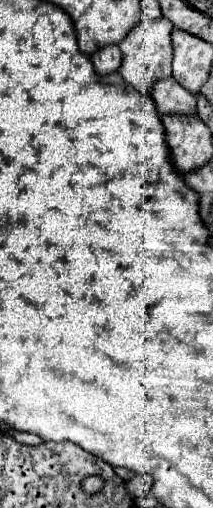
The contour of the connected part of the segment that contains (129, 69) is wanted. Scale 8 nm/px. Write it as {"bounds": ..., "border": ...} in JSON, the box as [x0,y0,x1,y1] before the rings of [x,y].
{"bounds":[119,16,173,98],"border":[[[165,16],[155,20],[141,20],[131,28],[131,32],[119,44],[123,52],[123,64],[119,68],[119,74],[147,98],[151,98],[153,82],[157,82],[159,78],[171,76],[171,60],[173,60],[171,32],[173,32],[173,24]]]}

